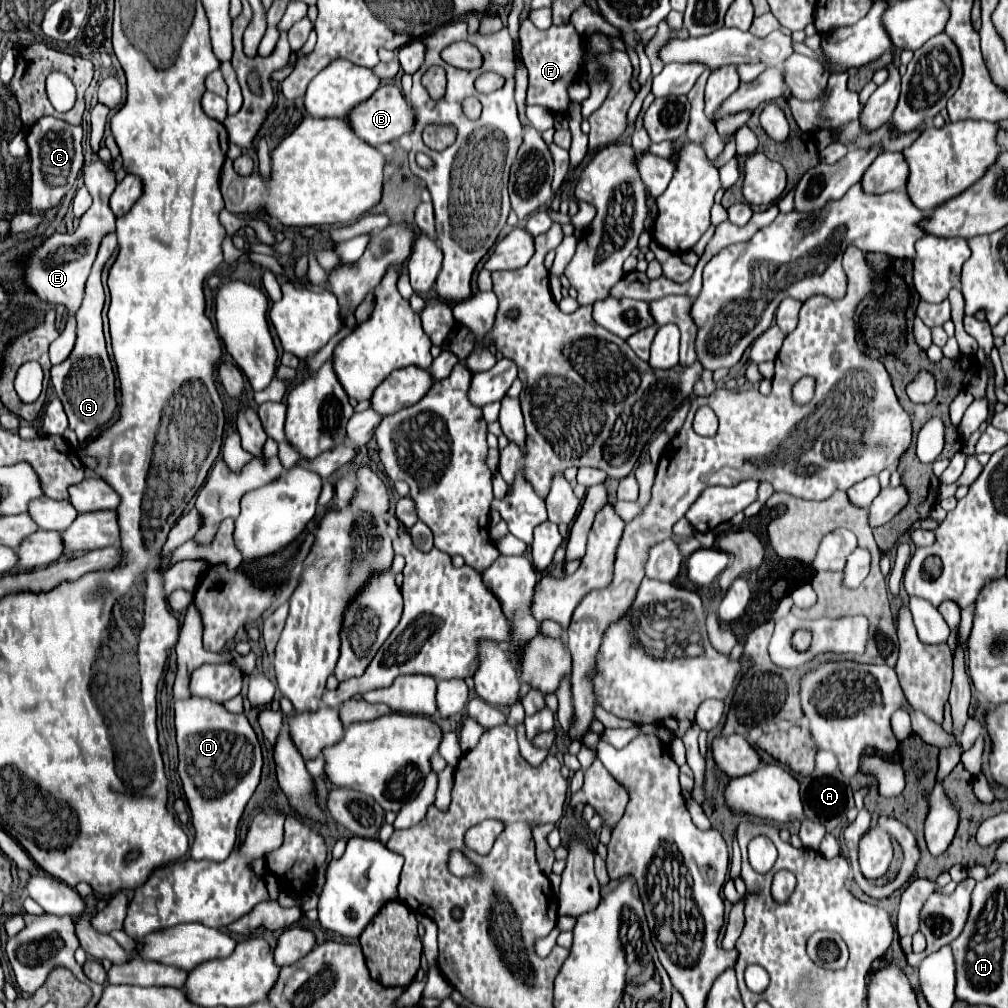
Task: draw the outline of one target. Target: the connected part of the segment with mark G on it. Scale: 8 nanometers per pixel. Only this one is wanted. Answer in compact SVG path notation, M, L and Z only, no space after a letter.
M113 232L105 234L99 244L97 260L95 260L91 276L87 280L85 298L83 298L83 304L77 314L75 348L69 354L69 358L59 364L59 388L55 388L55 390L57 390L59 400L63 402L65 414L69 418L69 428L77 434L79 444L85 444L95 434L95 430L105 428L117 410L115 372L113 372L113 364L111 364L111 358L105 348L103 320L101 320L101 310L103 310L103 302L105 302L105 294L103 294L103 286L101 286L101 268L107 262L107 258L113 254L115 246L117 246L115 234Z

